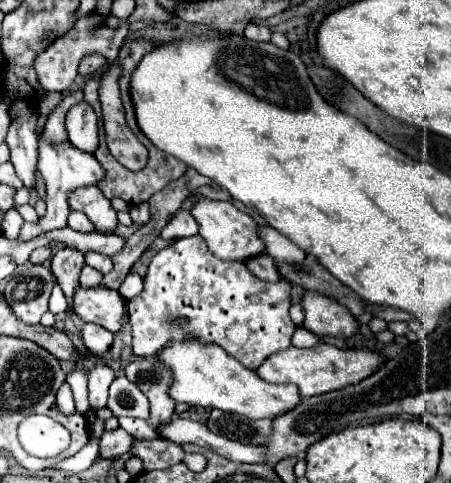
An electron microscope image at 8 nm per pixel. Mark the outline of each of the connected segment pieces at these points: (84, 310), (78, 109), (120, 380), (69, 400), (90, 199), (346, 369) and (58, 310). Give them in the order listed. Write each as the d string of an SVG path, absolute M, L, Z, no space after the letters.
M78 286L76 294L74 294L74 314L78 318L82 318L84 322L94 322L94 324L104 326L106 330L118 334L122 330L122 318L126 314L126 304L116 290L110 290L110 288L104 288L104 286L96 286L96 288L86 290L86 288Z
M80 102L66 114L66 130L70 142L82 152L94 154L98 148L98 118L90 104Z
M118 376L110 384L108 408L112 410L112 414L116 418L120 418L120 416L134 416L134 418L142 418L146 422L150 420L148 398L126 376Z
M64 382L64 384L60 386L56 400L58 400L58 408L60 408L66 416L70 416L70 414L74 412L74 398L72 398L72 388L70 388L68 382Z
M98 186L78 188L76 192L72 192L68 204L72 210L84 212L94 222L98 232L112 232L118 224L116 210L112 208L110 200L102 196Z
M320 342L312 348L290 346L284 352L274 352L272 356L268 356L268 360L262 362L262 366L256 372L260 378L272 384L296 384L300 388L300 394L310 398L316 394L340 390L348 384L356 384L368 378L368 374L372 374L382 362L384 362L384 356L372 350L362 350L362 348L342 350L326 342Z
M56 284L54 290L52 290L52 296L50 296L50 312L52 314L62 314L68 310L68 300L64 296L64 292L60 290L60 286Z

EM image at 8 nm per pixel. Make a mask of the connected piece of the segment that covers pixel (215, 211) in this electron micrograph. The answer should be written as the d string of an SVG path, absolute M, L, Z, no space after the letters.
M200 198L192 208L192 216L200 224L198 234L204 238L210 252L216 254L216 258L228 260L228 262L232 262L232 260L246 262L256 254L264 254L264 242L260 240L260 236L256 236L256 228L258 228L256 220L252 216L248 216L246 212L238 210L232 202L218 202L218 200Z

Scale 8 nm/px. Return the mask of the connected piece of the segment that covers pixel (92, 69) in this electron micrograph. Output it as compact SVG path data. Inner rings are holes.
M100 54L84 56L82 62L80 62L80 74L82 74L82 76L92 76L92 74L96 74L98 70L102 70L104 64L106 64L106 58L100 56Z

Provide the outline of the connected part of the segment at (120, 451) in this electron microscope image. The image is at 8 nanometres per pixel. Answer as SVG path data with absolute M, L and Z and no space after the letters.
M122 428L104 432L100 438L100 456L102 458L120 458L126 452L130 452L132 442L134 442L134 438L128 432L124 432Z

